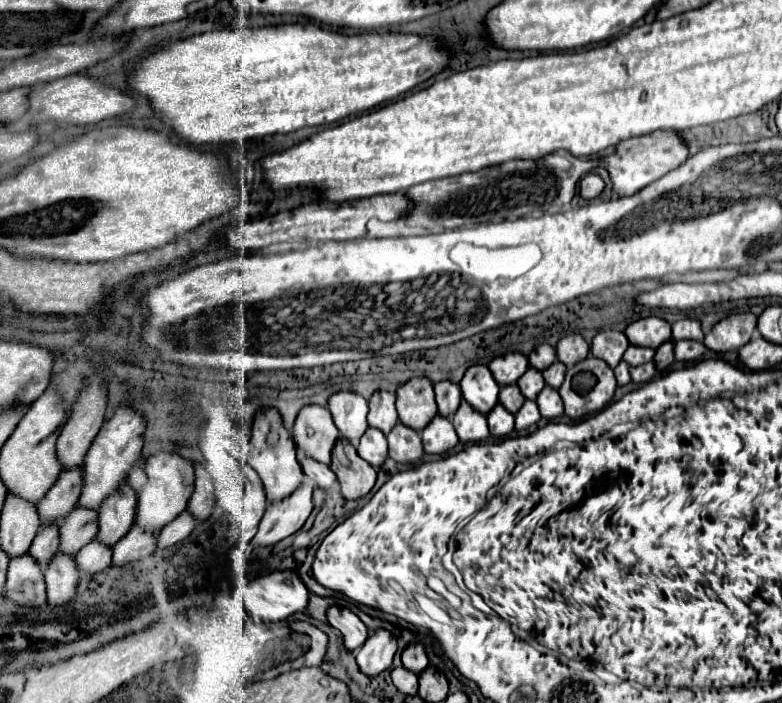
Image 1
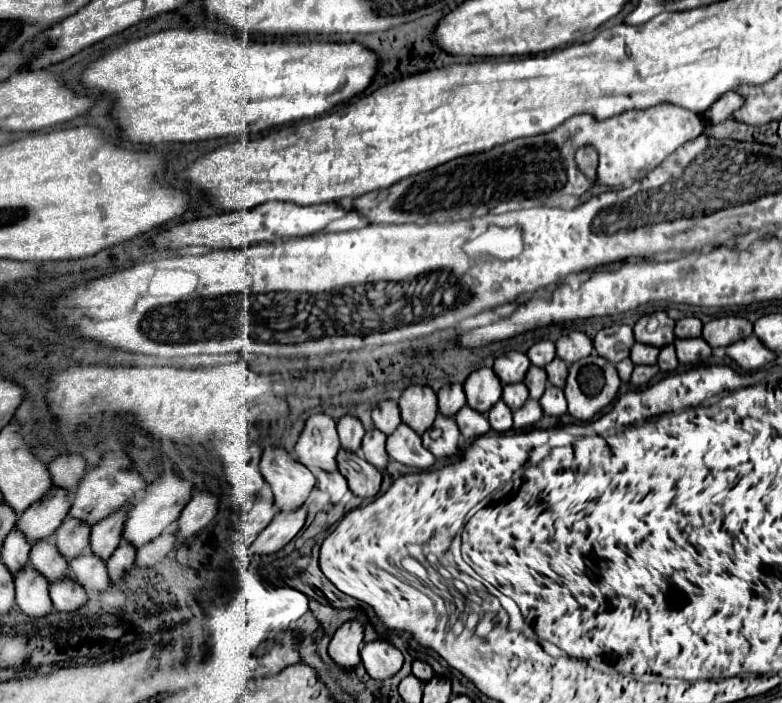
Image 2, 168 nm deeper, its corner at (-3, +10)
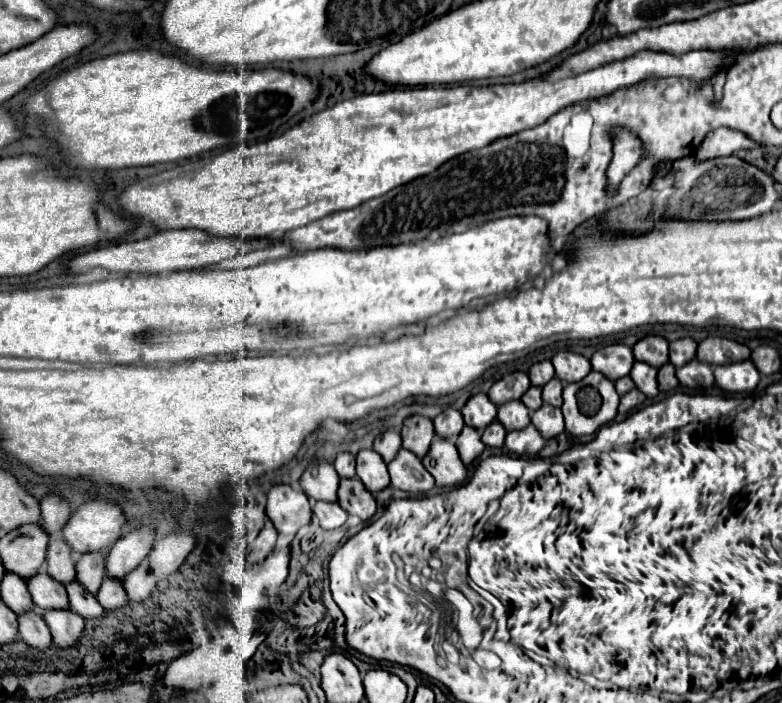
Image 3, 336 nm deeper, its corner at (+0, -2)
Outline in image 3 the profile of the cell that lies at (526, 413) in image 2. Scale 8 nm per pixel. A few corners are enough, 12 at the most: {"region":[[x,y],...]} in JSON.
{"region":[[532,428],[508,432],[506,448],[518,456],[536,456],[544,438]]}

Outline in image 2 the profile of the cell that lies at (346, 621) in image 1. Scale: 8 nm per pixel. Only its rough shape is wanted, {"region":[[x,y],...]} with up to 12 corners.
{"region":[[347,620],[331,638],[329,656],[355,668],[363,624]]}

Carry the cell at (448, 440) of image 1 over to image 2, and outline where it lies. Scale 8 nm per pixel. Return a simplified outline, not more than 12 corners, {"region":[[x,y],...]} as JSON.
{"region":[[439,414],[433,428],[431,438],[421,434],[423,446],[437,458],[453,456],[459,446],[455,420]]}

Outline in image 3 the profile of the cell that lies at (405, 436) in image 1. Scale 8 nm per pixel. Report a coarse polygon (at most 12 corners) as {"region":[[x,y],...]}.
{"region":[[410,450],[388,464],[392,488],[424,494],[432,474]]}

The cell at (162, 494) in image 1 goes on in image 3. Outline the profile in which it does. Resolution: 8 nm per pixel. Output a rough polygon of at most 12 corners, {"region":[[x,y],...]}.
{"region":[[136,528],[108,552],[106,576],[124,580],[150,552],[154,534]]}

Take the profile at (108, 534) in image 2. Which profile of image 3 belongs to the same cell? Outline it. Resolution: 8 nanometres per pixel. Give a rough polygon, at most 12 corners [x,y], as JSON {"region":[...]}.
{"region":[[100,552],[80,556],[76,580],[96,594],[104,578]]}

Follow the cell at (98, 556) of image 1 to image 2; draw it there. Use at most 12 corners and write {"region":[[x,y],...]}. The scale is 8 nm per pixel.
{"region":[[87,552],[69,566],[85,590],[107,590],[105,560]]}

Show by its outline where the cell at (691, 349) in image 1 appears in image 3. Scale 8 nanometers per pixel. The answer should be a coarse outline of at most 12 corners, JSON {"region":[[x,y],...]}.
{"region":[[690,360],[676,372],[686,388],[710,388],[712,368],[700,360]]}

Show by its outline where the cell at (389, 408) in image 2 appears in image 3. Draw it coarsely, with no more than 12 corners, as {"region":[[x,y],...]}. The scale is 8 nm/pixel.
{"region":[[384,432],[376,438],[374,450],[388,464],[402,448],[396,432]]}

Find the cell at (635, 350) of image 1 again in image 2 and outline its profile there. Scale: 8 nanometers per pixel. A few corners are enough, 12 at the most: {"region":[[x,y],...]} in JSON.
{"region":[[635,342],[633,364],[655,364],[659,348]]}

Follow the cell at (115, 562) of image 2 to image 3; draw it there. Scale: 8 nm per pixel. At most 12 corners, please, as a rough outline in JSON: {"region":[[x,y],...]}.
{"region":[[102,580],[96,600],[104,610],[128,604],[124,586]]}

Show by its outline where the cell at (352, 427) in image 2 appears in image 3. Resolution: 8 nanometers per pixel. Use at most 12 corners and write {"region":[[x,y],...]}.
{"region":[[348,452],[338,454],[334,468],[340,478],[356,476],[356,460]]}

